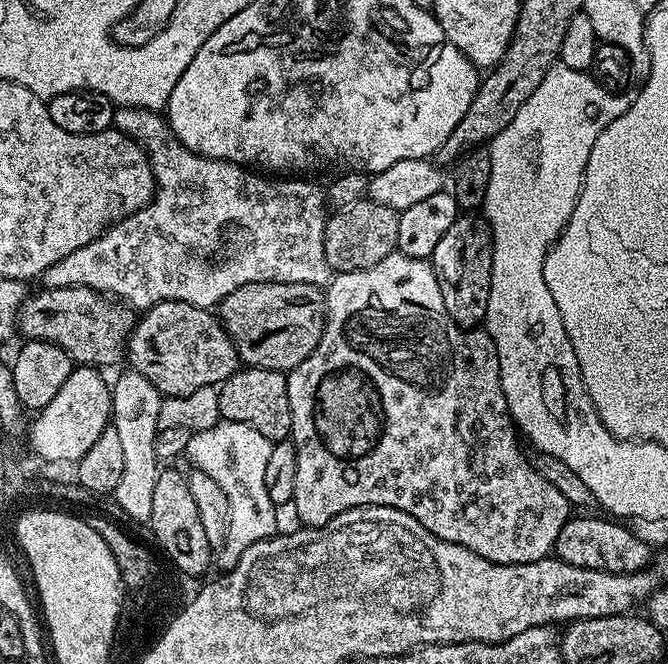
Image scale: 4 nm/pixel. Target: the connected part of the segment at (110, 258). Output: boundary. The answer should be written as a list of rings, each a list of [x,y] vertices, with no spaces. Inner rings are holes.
[[[117,107],[114,126],[144,149],[156,179],[156,193],[142,210],[117,220],[94,242],[51,264],[42,273],[44,288],[92,288],[136,310],[147,310],[164,300],[211,309],[230,290],[250,282],[306,282],[321,286],[329,283],[324,231],[330,212],[323,187],[311,184],[308,178],[269,178],[243,164],[215,160],[190,150],[172,133],[160,112]]]

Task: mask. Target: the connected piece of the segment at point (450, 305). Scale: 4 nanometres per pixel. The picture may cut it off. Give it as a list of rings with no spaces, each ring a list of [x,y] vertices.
[[[460,214],[456,221],[442,234],[442,242],[434,246],[430,263],[436,269],[438,286],[442,290],[442,302],[446,305],[446,314],[454,318],[459,328],[475,328],[483,325],[486,314],[486,302],[490,302],[490,270],[492,269],[492,231],[487,220],[480,214]]]

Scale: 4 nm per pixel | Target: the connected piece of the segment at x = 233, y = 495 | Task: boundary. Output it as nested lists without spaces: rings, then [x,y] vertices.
[[[225,419],[208,430],[193,433],[190,437],[185,452],[187,459],[190,458],[199,471],[210,474],[218,481],[230,502],[226,542],[214,556],[217,571],[232,569],[255,542],[275,535],[276,505],[270,501],[265,482],[267,459],[270,458],[272,445],[270,440],[262,437],[253,427]]]

